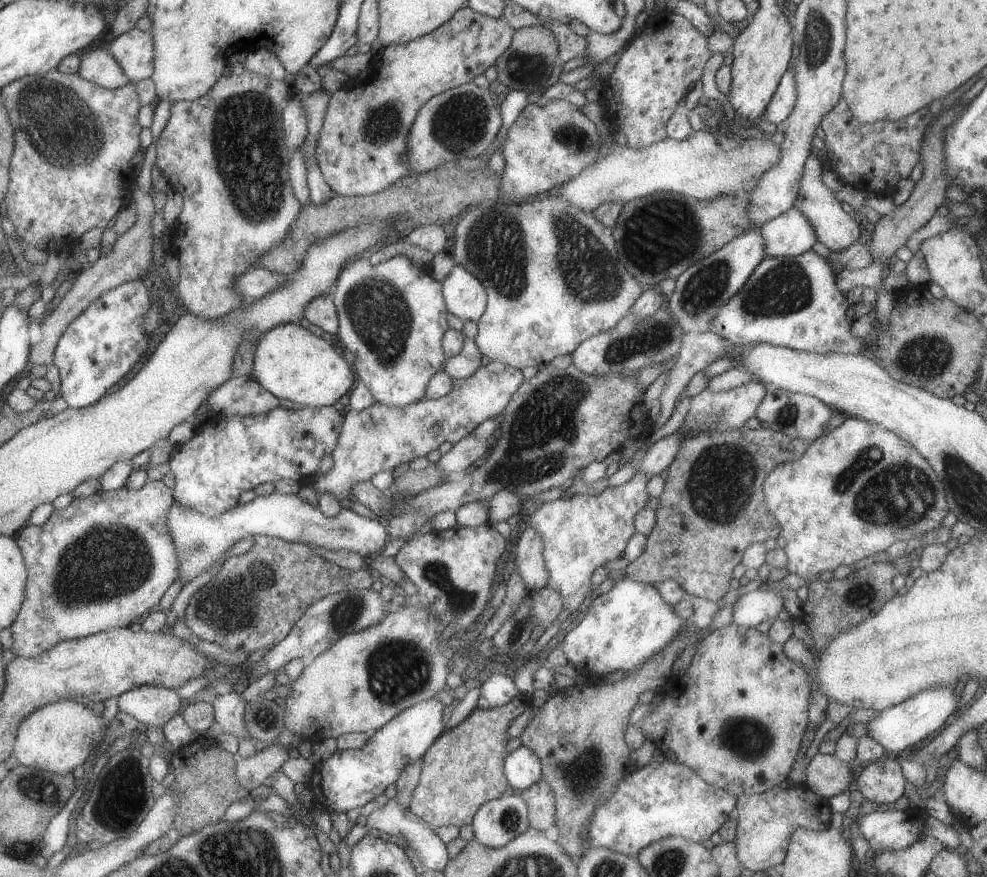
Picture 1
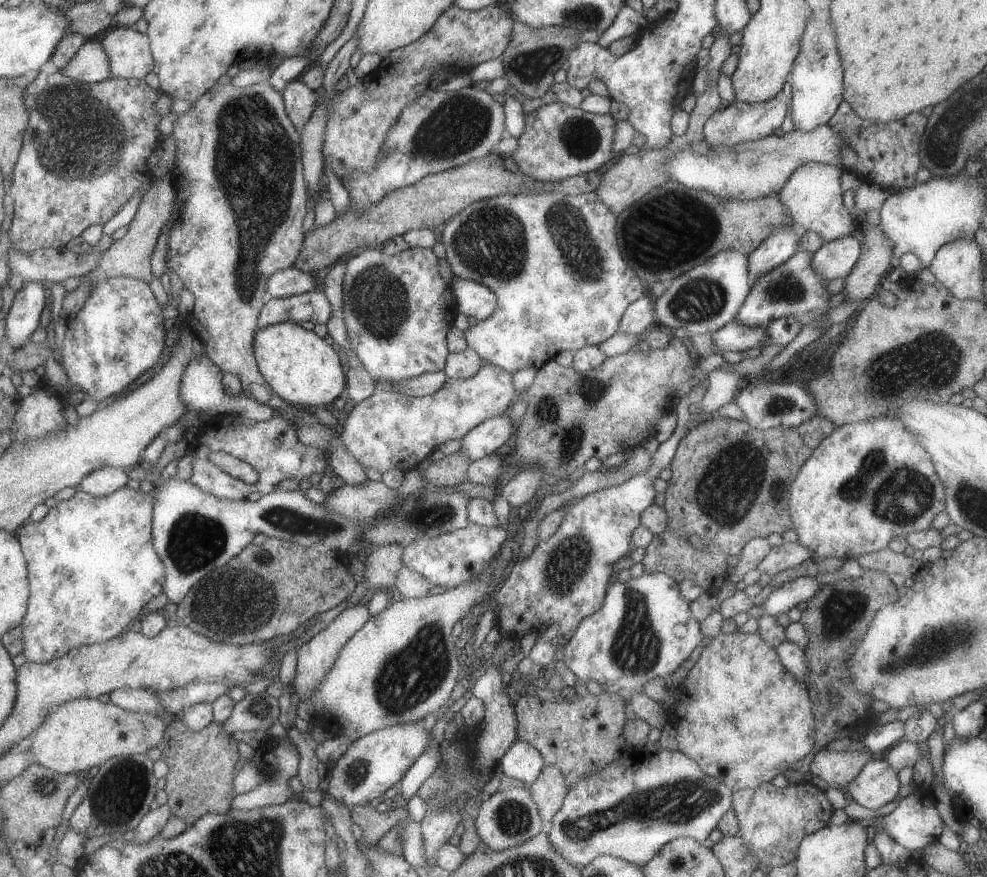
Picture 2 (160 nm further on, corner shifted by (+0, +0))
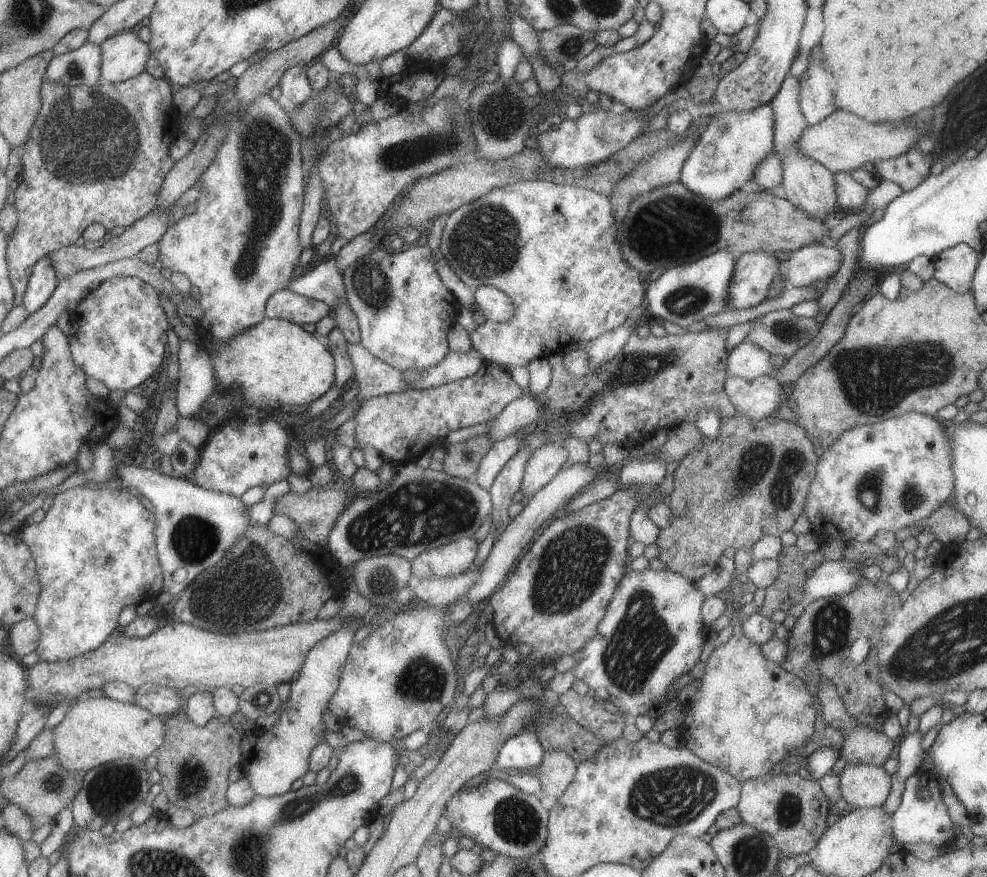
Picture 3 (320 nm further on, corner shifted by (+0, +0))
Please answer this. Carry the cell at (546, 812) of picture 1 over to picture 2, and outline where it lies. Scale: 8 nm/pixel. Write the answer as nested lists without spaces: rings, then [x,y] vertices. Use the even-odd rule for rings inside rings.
[[[555,763],[544,764],[537,778],[529,785],[528,791],[544,826],[547,826],[553,813],[562,805],[568,784]]]

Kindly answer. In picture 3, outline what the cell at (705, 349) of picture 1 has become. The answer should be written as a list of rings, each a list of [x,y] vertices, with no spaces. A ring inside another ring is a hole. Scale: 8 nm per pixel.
[[[779,309],[761,315],[746,337],[772,355],[788,359],[798,348],[805,346],[819,332],[820,328],[821,325],[813,317],[798,317],[793,315],[791,309]]]

